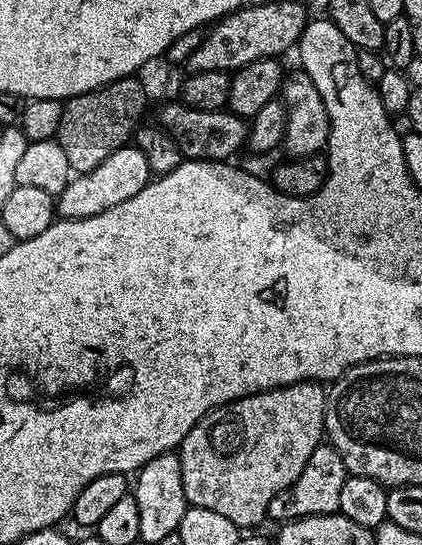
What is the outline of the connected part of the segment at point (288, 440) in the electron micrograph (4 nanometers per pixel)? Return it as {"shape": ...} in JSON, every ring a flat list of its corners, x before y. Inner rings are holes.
{"shape":[[304,381,275,387,271,391,258,391,214,407,189,433,177,448,181,465,181,485,185,485,185,497,192,507,213,509,213,513,222,513,229,517,233,525,241,529,255,529,259,522,267,519,269,501,277,497,305,469,305,461,313,457,313,449,321,446,325,439,325,409,327,408,327,391,319,381]]}

